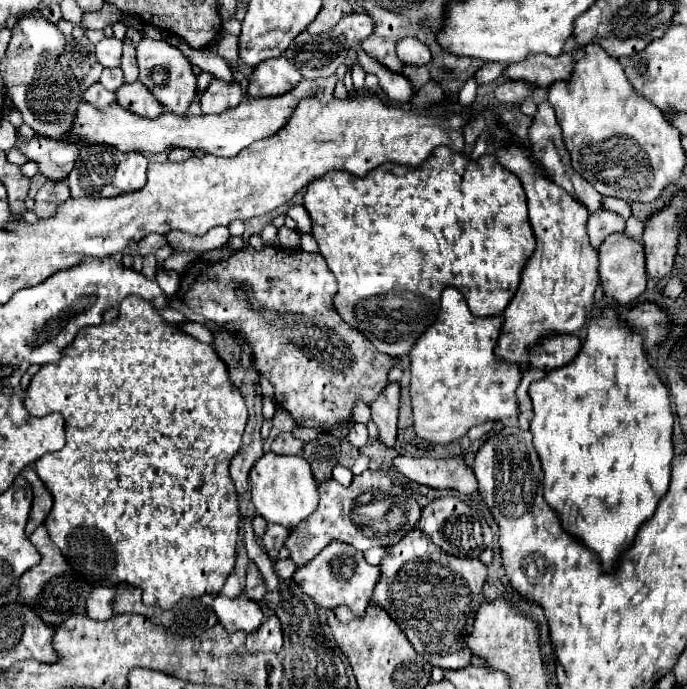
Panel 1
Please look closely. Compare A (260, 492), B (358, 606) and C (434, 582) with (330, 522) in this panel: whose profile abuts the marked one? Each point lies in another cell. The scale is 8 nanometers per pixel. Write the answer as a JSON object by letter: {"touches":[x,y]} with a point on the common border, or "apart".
{"A":{"touches":[312,511]},"B":{"touches":[328,545]},"C":{"touches":[401,538]}}

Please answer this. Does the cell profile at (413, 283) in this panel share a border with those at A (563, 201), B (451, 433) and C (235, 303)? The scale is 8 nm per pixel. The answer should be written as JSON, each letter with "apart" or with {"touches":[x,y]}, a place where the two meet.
{"A":{"touches":[525,200]},"B":{"touches":[439,310]},"C":{"touches":[340,315]}}

